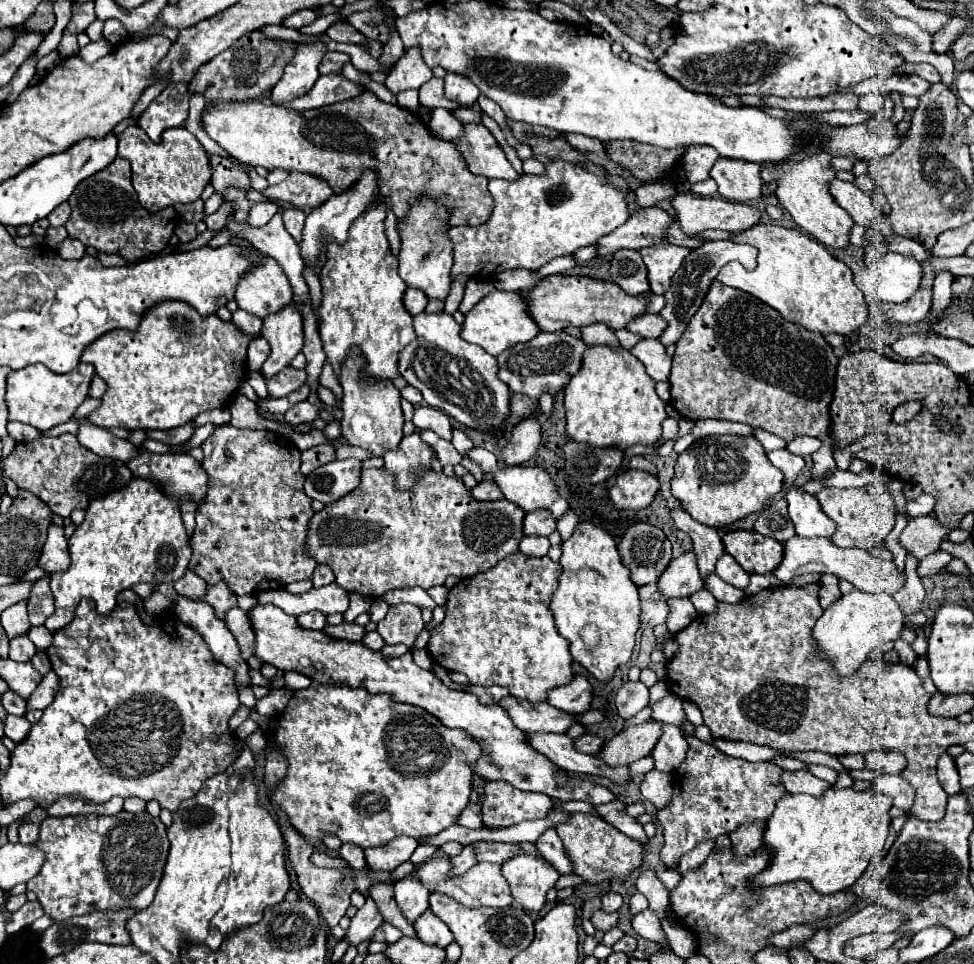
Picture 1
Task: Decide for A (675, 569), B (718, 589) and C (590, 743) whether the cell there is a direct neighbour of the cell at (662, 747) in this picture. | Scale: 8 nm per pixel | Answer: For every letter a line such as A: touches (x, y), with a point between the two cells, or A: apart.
A: apart
B: apart
C: apart

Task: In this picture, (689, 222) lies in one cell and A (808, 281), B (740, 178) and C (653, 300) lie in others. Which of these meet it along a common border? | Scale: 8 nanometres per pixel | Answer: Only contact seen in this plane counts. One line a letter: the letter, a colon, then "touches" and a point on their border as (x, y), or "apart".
A: touches (751, 227)
B: touches (731, 200)
C: apart

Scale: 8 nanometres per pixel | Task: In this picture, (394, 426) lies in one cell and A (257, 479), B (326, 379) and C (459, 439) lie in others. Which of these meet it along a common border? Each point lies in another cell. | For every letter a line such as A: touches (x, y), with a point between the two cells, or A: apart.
A: apart
B: touches (342, 390)
C: apart

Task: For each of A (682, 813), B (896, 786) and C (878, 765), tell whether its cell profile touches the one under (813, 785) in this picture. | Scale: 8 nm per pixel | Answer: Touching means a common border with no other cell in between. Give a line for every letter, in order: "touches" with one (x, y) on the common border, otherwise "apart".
A: touches (783, 783)
B: apart
C: apart

